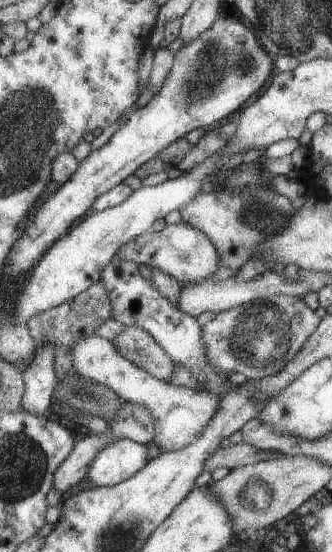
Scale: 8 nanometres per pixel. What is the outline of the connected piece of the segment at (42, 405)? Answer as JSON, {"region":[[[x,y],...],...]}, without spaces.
{"region":[[[46,342],[30,368],[22,373],[25,391],[21,406],[24,411],[44,417],[52,409],[53,395],[60,382],[56,376],[55,361],[56,348]]]}

